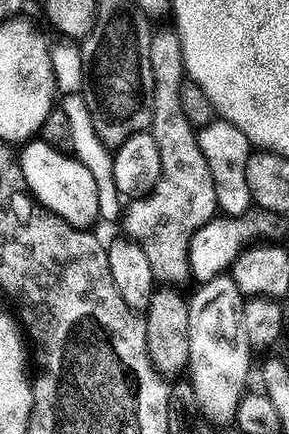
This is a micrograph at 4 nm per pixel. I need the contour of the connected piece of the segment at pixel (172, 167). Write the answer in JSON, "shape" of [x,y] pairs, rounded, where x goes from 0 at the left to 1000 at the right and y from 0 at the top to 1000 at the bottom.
{"shape":[[[581,62],[581,67],[526,67],[526,88],[519,90],[519,164],[533,182],[533,210],[526,212],[526,286],[519,304],[533,320],[536,336],[547,339],[547,366],[554,369],[554,410],[540,415],[536,431],[502,445],[495,454],[474,454],[439,465],[436,479],[422,491],[422,521],[429,518],[426,535],[439,539],[453,553],[478,560],[478,569],[491,569],[491,578],[505,578],[505,599],[519,606],[519,615],[533,624],[543,645],[561,652],[623,652],[609,647],[651,647],[657,631],[651,624],[651,562],[671,541],[671,532],[685,532],[685,523],[699,523],[730,509],[737,500],[751,498],[754,479],[744,463],[744,431],[740,412],[730,410],[727,385],[716,380],[713,362],[689,343],[689,320],[682,316],[682,290],[657,283],[657,274],[644,274],[644,265],[630,258],[630,200],[644,184],[637,164],[637,129],[630,127],[630,99],[623,83],[609,76],[606,65]]]}

